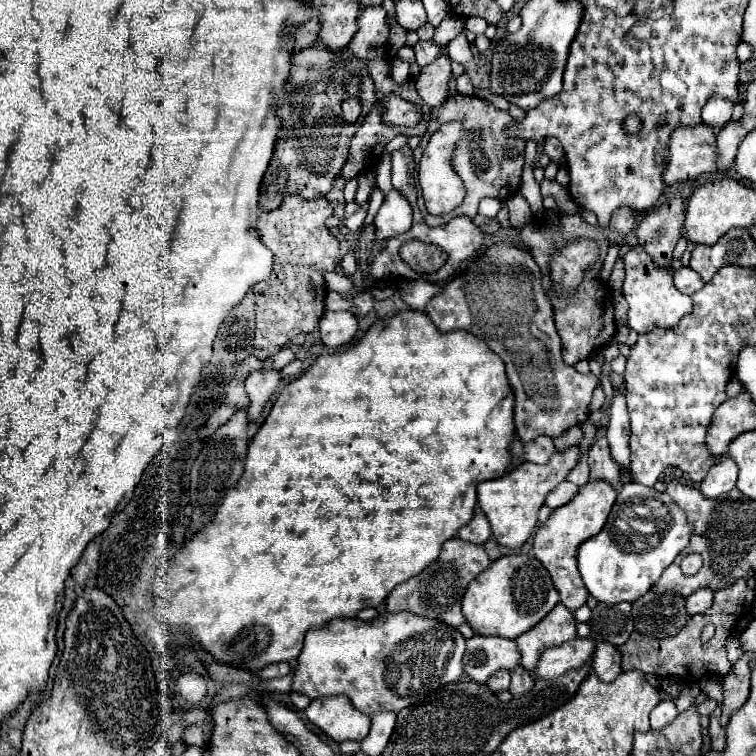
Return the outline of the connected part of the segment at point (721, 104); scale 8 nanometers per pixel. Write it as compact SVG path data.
M711 97L705 107L703 107L703 123L711 125L711 127L723 127L729 119L731 119L731 111L733 111L731 101L723 99L723 97Z

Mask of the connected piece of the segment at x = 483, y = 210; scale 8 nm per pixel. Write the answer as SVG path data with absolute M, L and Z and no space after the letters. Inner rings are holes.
M483 199L481 205L479 205L479 213L485 215L485 217L497 217L497 213L501 211L503 203L501 201L495 201L495 199Z

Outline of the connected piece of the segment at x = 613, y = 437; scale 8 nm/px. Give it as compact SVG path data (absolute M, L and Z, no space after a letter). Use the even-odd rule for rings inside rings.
M621 393L615 395L613 405L609 407L607 439L613 461L619 465L619 469L629 469L629 417L625 397Z

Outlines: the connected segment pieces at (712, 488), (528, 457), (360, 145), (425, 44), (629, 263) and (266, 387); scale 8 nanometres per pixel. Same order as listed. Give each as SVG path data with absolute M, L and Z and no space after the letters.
M721 457L711 467L707 477L701 481L699 489L705 497L719 497L727 491L731 491L737 483L737 465L731 457Z
M541 435L535 441L525 443L525 461L531 461L531 463L549 463L553 453L555 453L555 445L553 445L551 437Z
M373 110L363 119L359 125L357 133L351 139L351 151L349 157L341 169L343 179L355 179L363 171L375 168L377 161L383 155L385 145L395 137L395 135L406 135L408 137L420 136L427 131L428 120L423 118L419 124L412 128L406 127L387 127L381 123L381 110Z
M429 39L429 41L419 41L419 43L413 47L413 51L415 51L415 57L417 57L417 65L419 65L419 67L431 63L435 57L441 55L441 47L439 47L433 39Z
M635 247L625 255L625 283L623 283L623 295L629 303L629 327L637 333L649 333L655 327L661 329L673 329L687 313L691 313L693 303L691 297L685 293L679 293L673 285L671 269L655 269L651 265L651 257L643 253L643 249Z
M267 369L267 371L255 371L251 373L247 379L245 379L245 393L249 395L251 403L249 403L249 409L247 409L247 419L253 423L265 403L269 401L269 397L277 391L277 387L281 385L281 373L275 371L275 369Z

